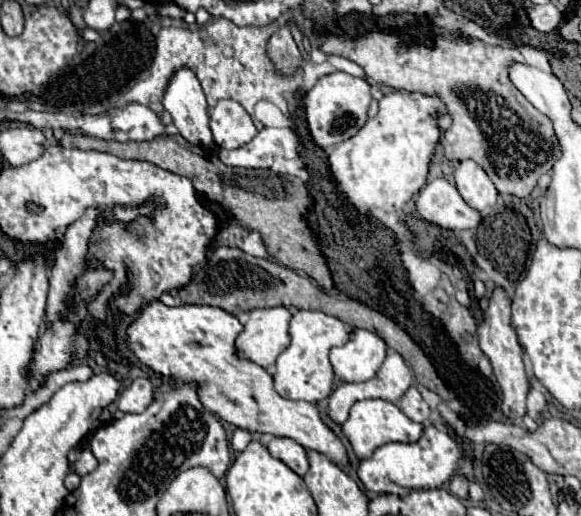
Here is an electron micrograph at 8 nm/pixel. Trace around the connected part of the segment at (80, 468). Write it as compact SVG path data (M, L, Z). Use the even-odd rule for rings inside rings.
M89 449L81 451L79 459L75 461L75 473L83 477L83 475L87 475L87 473L95 471L95 467L97 467L97 459L95 459L95 455L93 455Z

